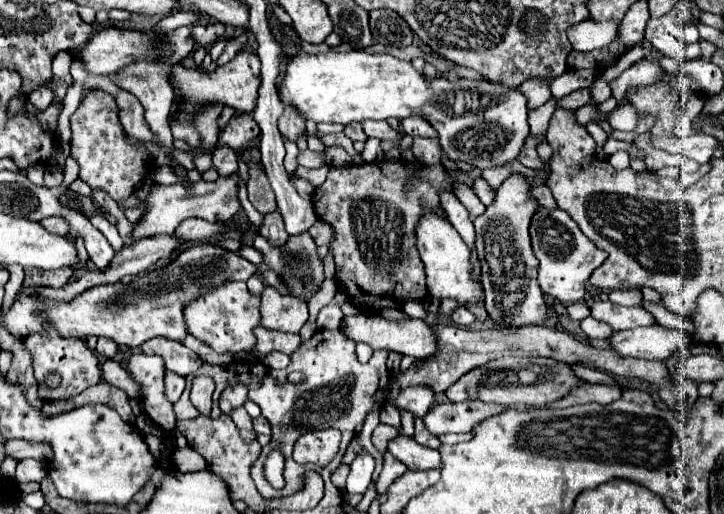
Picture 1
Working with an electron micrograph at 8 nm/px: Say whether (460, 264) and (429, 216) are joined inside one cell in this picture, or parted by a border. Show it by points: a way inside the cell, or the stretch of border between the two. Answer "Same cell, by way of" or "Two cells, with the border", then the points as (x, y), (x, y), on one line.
Same cell, by way of (448, 241)

